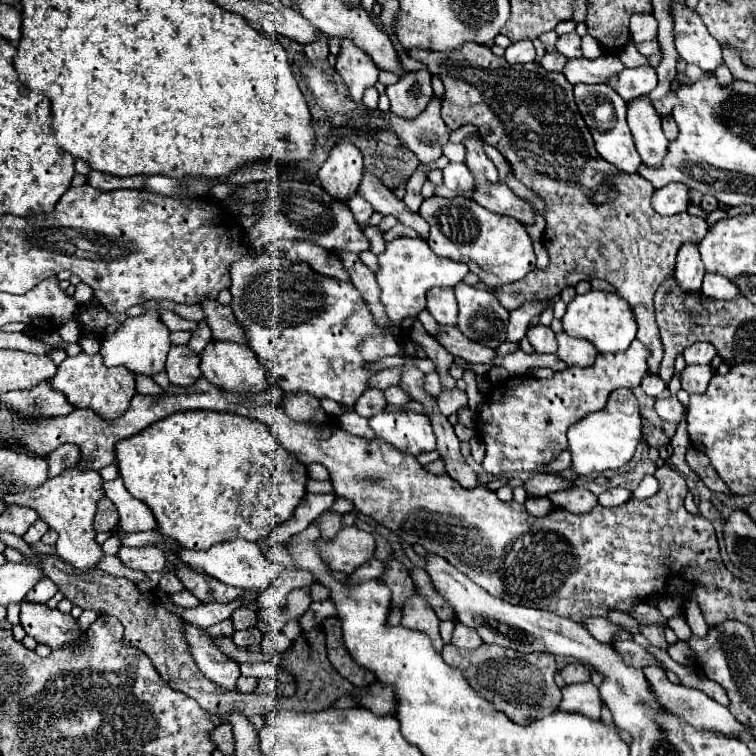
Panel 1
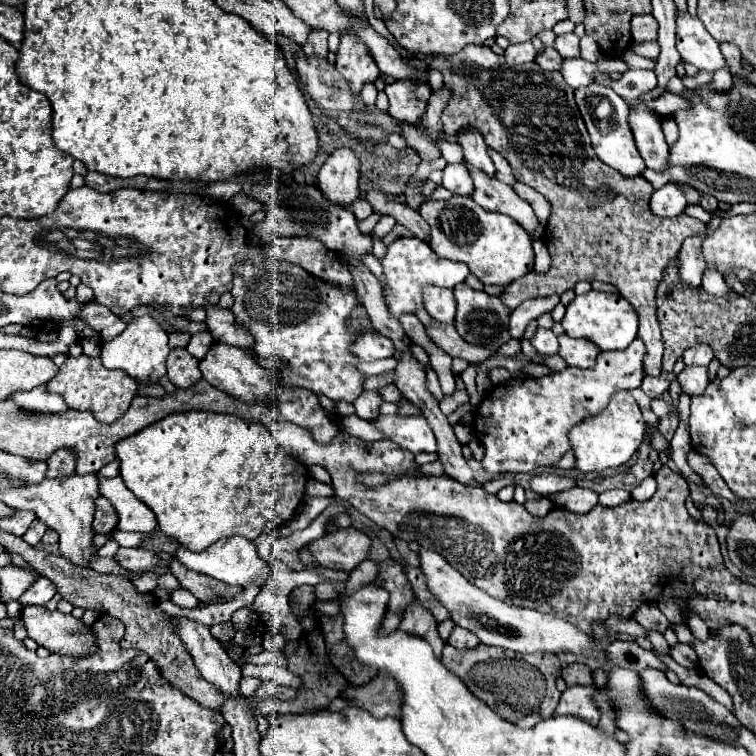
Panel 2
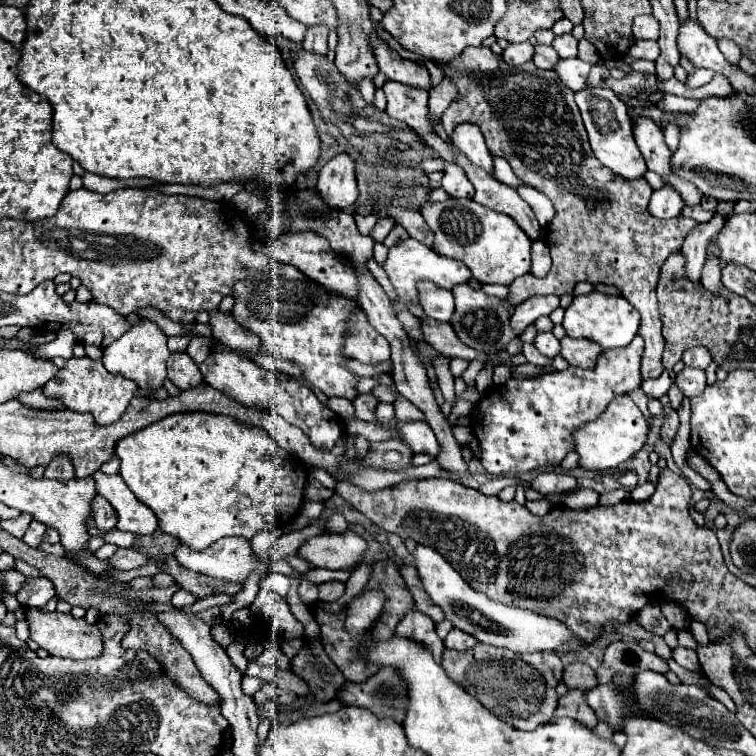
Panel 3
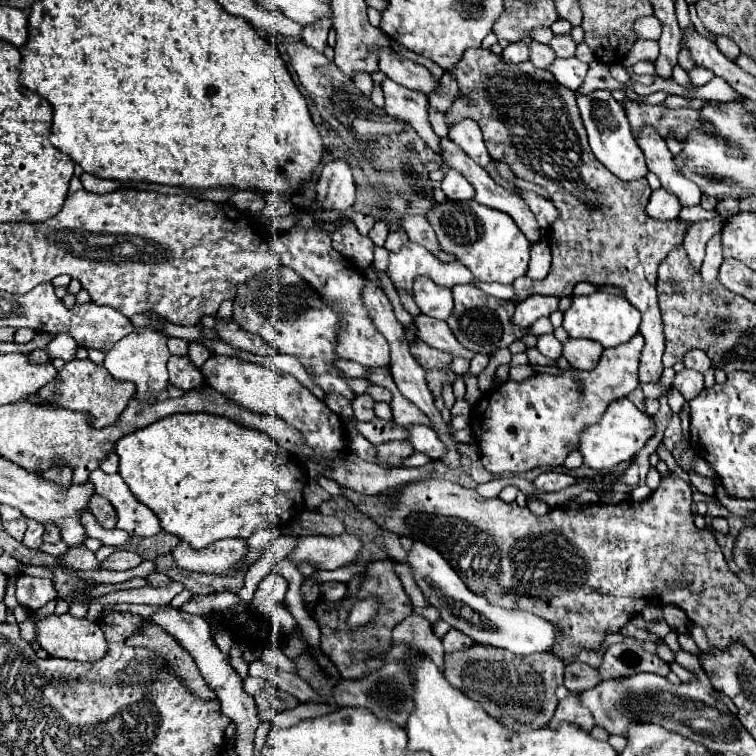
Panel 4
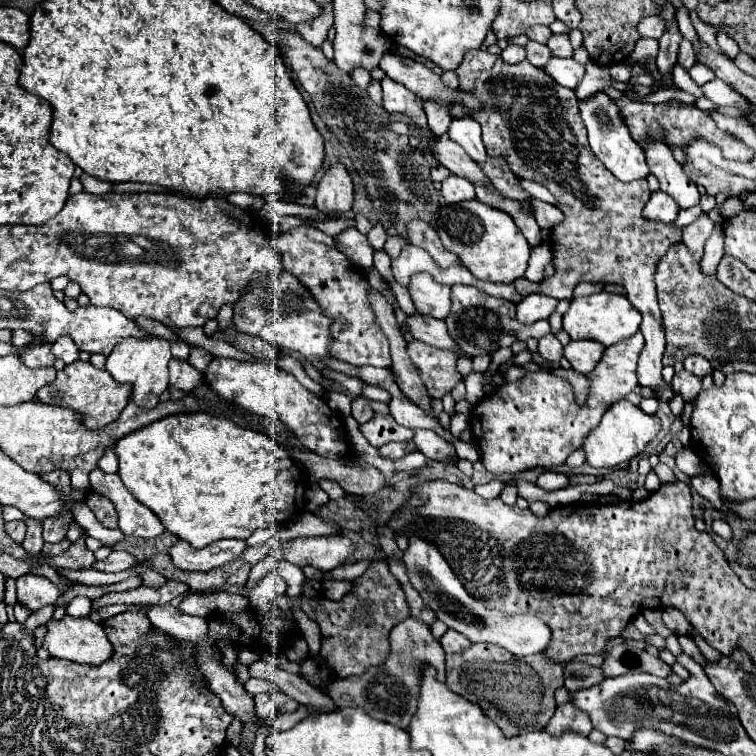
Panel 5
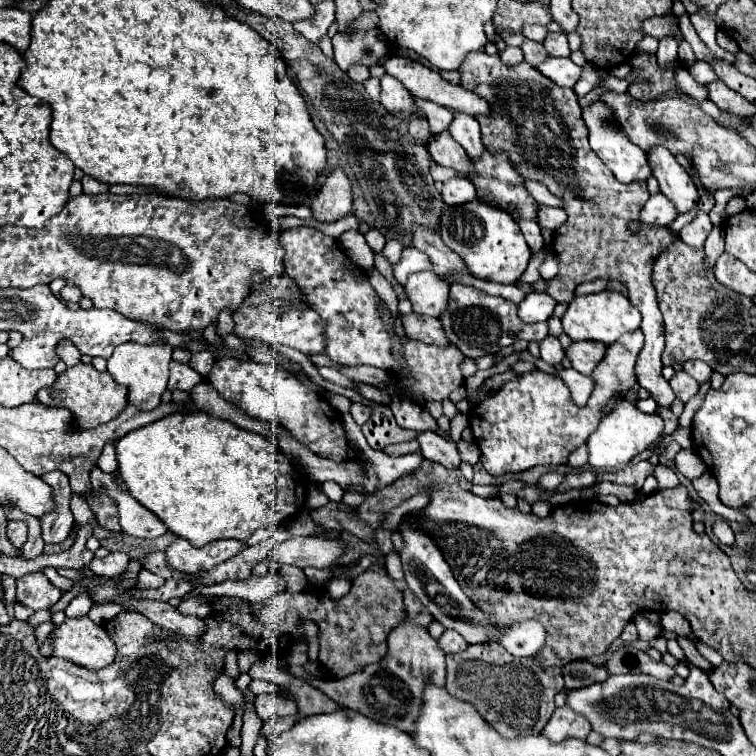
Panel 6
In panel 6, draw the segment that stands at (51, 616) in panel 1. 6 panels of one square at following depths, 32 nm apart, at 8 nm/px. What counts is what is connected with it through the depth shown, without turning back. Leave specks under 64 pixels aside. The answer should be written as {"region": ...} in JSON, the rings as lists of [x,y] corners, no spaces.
{"region":[[[88,616],[66,618],[60,626],[52,628],[50,636],[52,636],[52,654],[54,656],[66,658],[74,664],[80,664],[80,666],[86,666],[92,670],[98,670],[98,668],[104,668],[106,664],[110,664],[116,654],[116,646],[110,640],[110,636],[106,634],[106,630],[100,624],[94,624]]]}

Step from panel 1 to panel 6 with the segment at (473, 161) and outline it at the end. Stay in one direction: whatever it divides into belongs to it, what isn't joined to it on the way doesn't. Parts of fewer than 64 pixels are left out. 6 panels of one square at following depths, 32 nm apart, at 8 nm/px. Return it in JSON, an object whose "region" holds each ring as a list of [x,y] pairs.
{"region":[[[455,113],[449,125],[452,138],[466,150],[466,154],[474,160],[478,160],[484,154],[484,144],[480,138],[480,125],[474,116]]]}

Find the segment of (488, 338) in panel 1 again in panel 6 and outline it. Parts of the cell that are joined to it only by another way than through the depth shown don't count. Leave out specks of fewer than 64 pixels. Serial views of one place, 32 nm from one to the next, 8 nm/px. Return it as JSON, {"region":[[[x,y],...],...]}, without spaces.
{"region":[[[452,284],[450,286],[450,306],[448,312],[440,318],[446,330],[448,340],[458,346],[464,356],[468,358],[480,358],[484,354],[496,354],[500,348],[514,344],[516,340],[542,340],[548,336],[548,324],[538,322],[538,324],[524,324],[516,316],[516,304],[488,296],[486,292],[474,288],[474,286],[464,286],[464,284]]]}

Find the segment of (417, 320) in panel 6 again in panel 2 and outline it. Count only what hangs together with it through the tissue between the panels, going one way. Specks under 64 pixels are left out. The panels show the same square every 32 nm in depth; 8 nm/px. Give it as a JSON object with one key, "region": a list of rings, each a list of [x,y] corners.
{"region":[[[434,324],[432,328],[426,330],[428,336],[434,340],[436,346],[440,346],[444,352],[448,352],[452,358],[464,358],[470,364],[480,364],[486,362],[492,352],[488,352],[488,348],[476,348],[476,344],[468,344],[454,326],[450,324]]]}

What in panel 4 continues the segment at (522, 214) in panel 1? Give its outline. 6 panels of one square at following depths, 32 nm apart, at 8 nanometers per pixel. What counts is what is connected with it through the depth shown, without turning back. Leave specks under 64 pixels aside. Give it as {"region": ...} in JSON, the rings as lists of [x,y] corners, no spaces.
{"region":[[[444,138],[444,140],[442,140],[442,148],[446,150],[444,162],[446,162],[448,166],[456,168],[458,172],[462,172],[462,174],[466,176],[466,180],[472,182],[472,186],[476,188],[476,196],[474,196],[474,200],[476,200],[478,204],[484,204],[484,206],[488,206],[488,208],[494,208],[494,210],[500,210],[500,212],[512,216],[514,222],[518,224],[518,228],[524,232],[524,236],[526,236],[530,242],[538,242],[538,240],[540,240],[540,226],[538,226],[538,222],[536,222],[532,210],[528,208],[528,204],[526,204],[516,192],[512,192],[512,190],[508,190],[508,188],[496,184],[496,182],[490,178],[490,174],[488,174],[484,168],[480,168],[478,164],[474,164],[472,160],[468,160],[468,156],[466,156],[466,154],[464,154],[452,140]]]}

